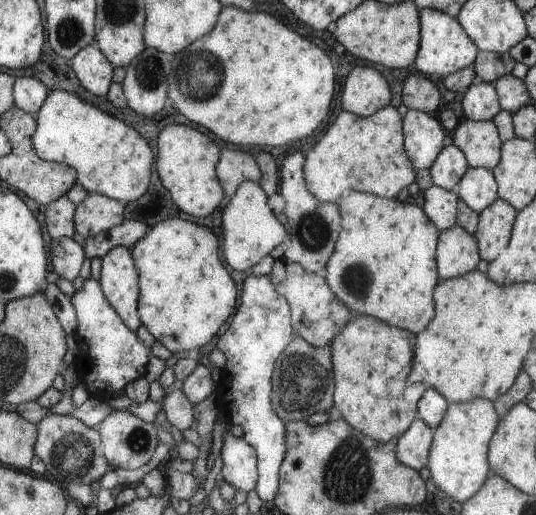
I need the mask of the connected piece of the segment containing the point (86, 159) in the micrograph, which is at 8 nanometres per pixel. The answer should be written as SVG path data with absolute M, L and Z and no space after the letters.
M54 89L36 118L35 152L44 161L74 168L77 182L88 193L98 192L126 204L143 196L149 188L155 156L143 136L117 116L103 112L85 99L81 100L76 93Z

